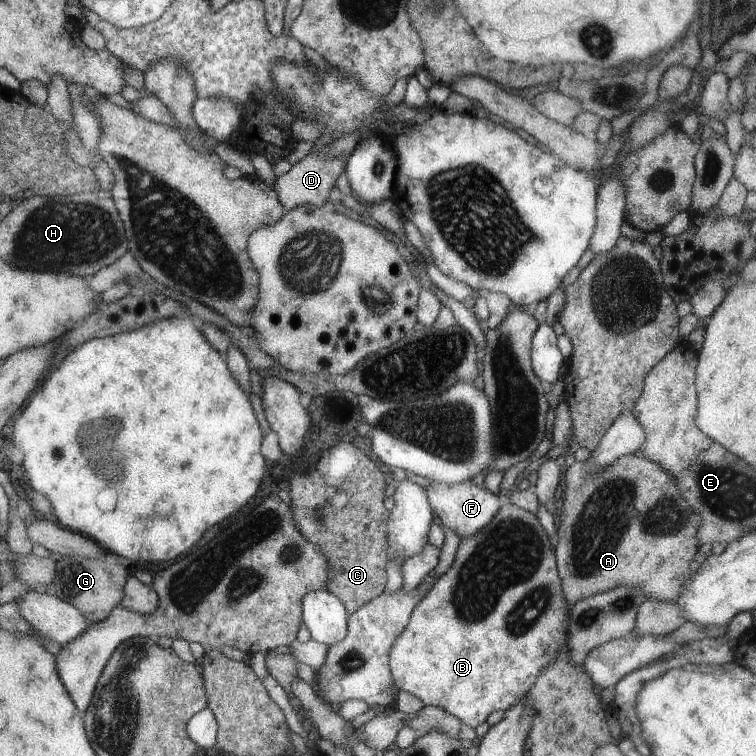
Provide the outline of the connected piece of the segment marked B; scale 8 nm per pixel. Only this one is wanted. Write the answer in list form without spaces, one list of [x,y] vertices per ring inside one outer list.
[[[509,500],[504,502],[496,516],[493,516],[487,524],[487,527],[480,529],[471,537],[462,537],[452,566],[440,576],[416,606],[410,622],[401,632],[399,638],[396,639],[395,646],[391,648],[391,672],[394,674],[398,689],[410,692],[426,705],[442,708],[442,710],[456,716],[463,724],[472,726],[472,728],[486,722],[486,719],[494,710],[507,711],[510,707],[516,706],[519,700],[524,698],[534,686],[539,674],[555,660],[563,645],[568,642],[569,604],[563,593],[562,577],[558,576],[559,568],[556,568],[557,560],[554,551],[550,546],[550,542],[548,542],[548,534],[544,532],[538,518],[527,509],[512,505]]]

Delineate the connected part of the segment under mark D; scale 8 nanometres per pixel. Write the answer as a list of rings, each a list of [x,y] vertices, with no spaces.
[[[308,153],[298,163],[292,165],[289,172],[275,180],[272,186],[286,211],[303,204],[316,205],[318,208],[328,206],[328,197],[335,186],[336,179],[346,170],[344,160],[321,160]]]

